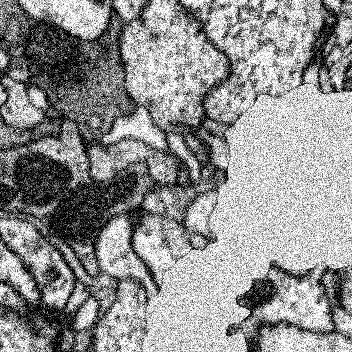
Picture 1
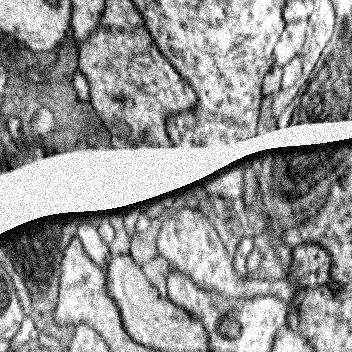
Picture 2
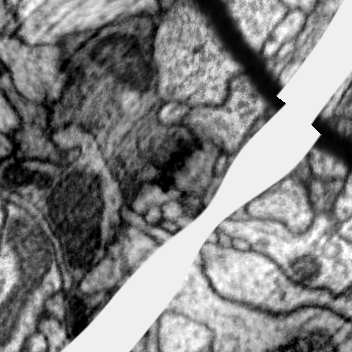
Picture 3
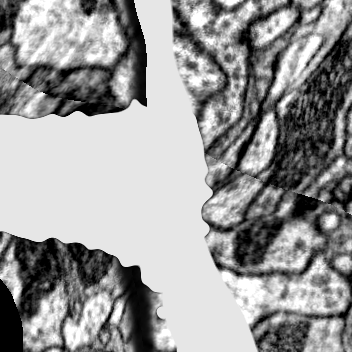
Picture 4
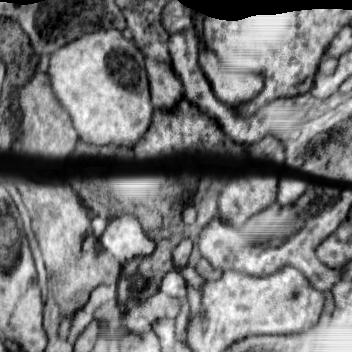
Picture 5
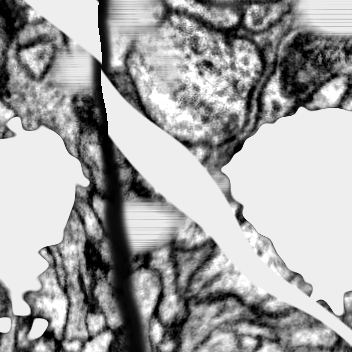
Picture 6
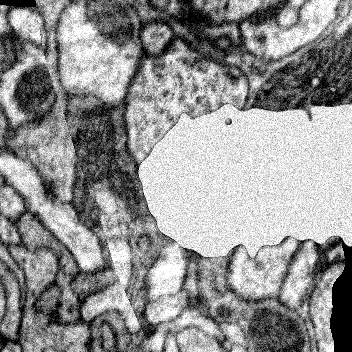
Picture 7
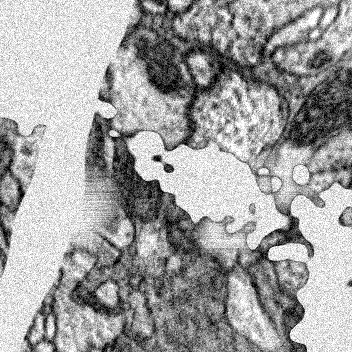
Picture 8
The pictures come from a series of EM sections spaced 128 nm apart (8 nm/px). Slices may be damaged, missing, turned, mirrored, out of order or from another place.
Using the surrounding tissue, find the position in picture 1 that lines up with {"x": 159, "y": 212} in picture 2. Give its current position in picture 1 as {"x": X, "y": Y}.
{"x": 210, "y": 193}

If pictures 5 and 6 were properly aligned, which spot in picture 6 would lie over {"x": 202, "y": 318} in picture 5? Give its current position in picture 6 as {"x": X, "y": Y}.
{"x": 158, "y": 313}

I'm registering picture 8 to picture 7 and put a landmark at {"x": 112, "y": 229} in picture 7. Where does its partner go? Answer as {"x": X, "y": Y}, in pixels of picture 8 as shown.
{"x": 151, "y": 249}

